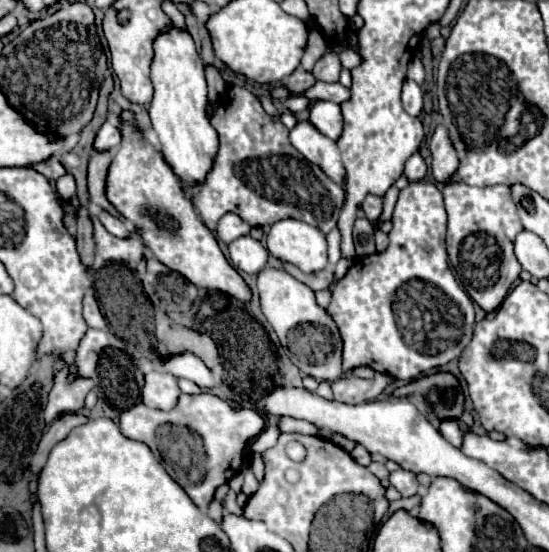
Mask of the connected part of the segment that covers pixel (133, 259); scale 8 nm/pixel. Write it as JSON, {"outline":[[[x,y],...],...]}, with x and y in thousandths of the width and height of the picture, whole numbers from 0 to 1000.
{"outline":[[[169,399],[169,409],[173,409],[169,431],[173,431],[177,460],[188,471],[209,471],[242,482],[264,467],[264,442],[257,438],[257,424],[250,417],[242,417],[235,431],[213,431],[199,424],[180,399]]]}

